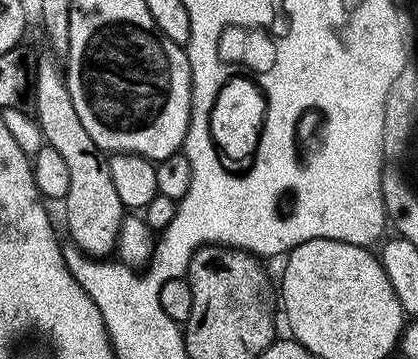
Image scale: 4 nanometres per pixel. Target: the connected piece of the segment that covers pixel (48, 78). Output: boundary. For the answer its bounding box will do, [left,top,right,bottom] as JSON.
[33,59,125,259]

